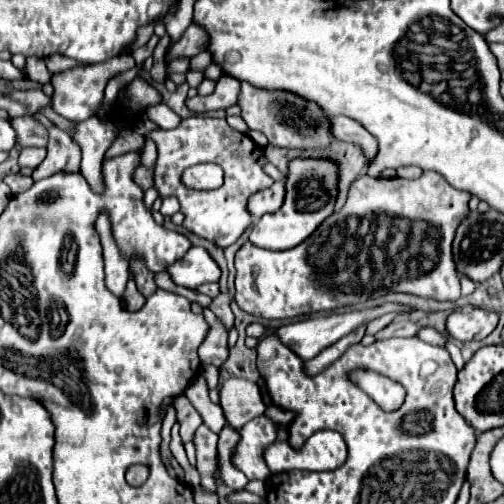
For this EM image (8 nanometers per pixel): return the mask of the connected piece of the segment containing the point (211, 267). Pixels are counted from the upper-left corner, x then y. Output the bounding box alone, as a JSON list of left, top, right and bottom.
[167,248,221,288]

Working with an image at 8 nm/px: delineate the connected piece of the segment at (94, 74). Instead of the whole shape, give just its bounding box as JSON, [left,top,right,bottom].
[51,54,135,122]

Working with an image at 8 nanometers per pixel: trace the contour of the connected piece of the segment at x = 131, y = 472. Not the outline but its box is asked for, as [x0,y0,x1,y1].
[127,464,148,487]

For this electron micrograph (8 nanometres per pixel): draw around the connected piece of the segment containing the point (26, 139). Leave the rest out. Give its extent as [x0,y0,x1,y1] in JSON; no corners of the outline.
[11,116,49,148]

